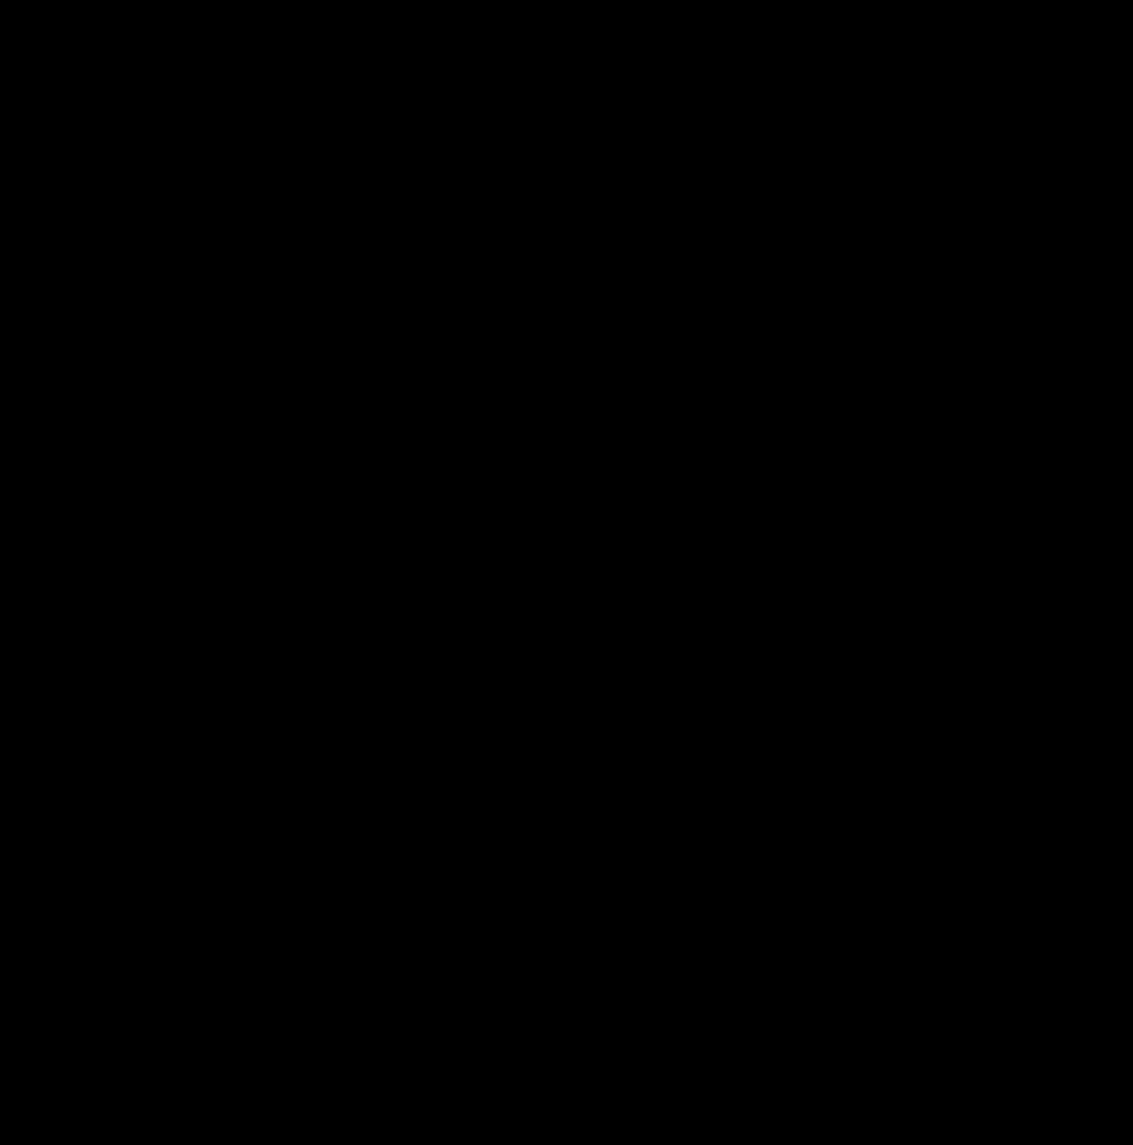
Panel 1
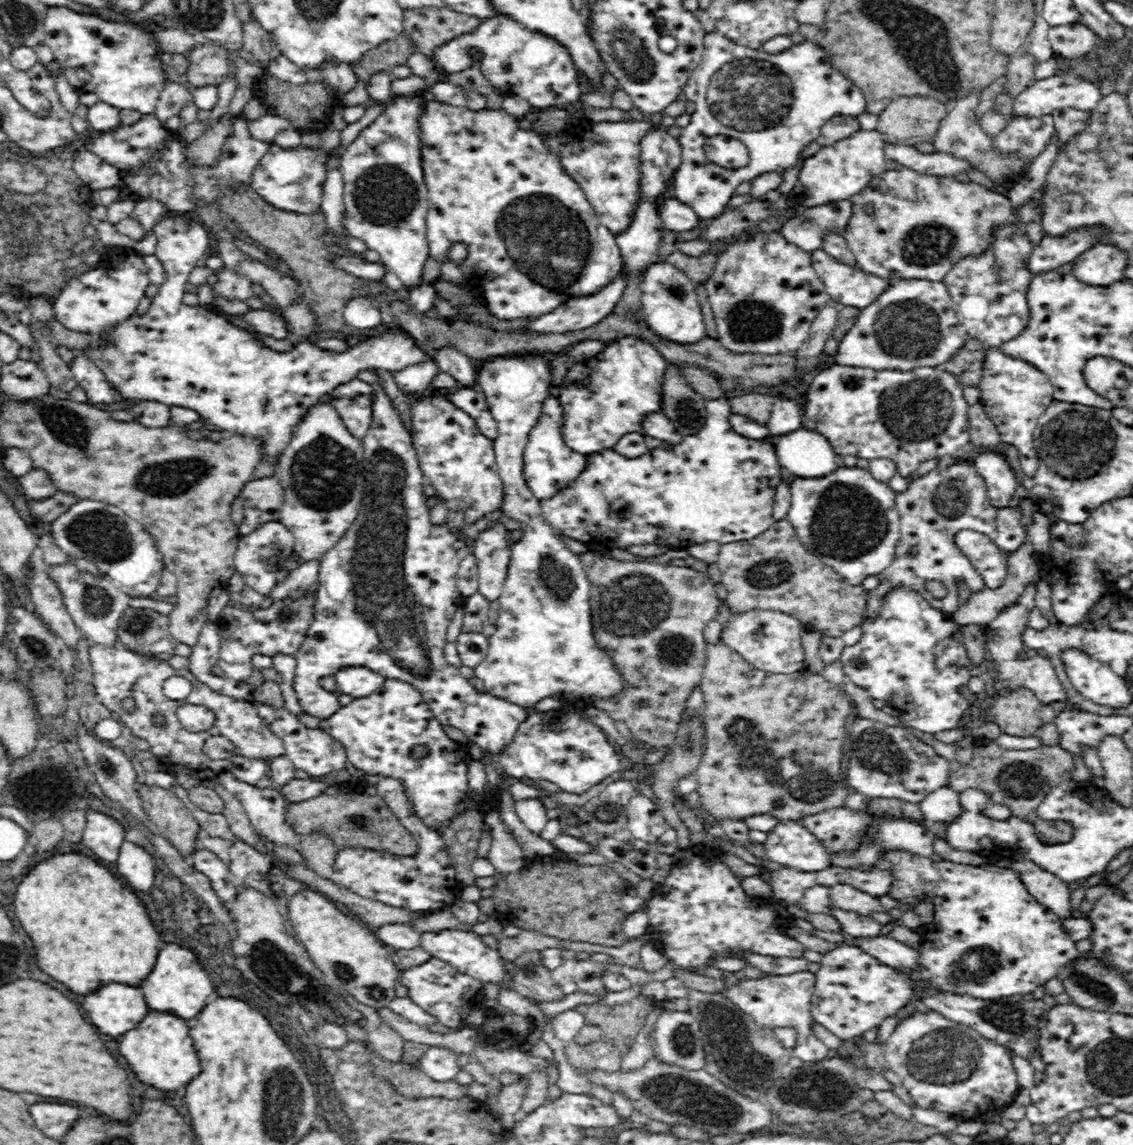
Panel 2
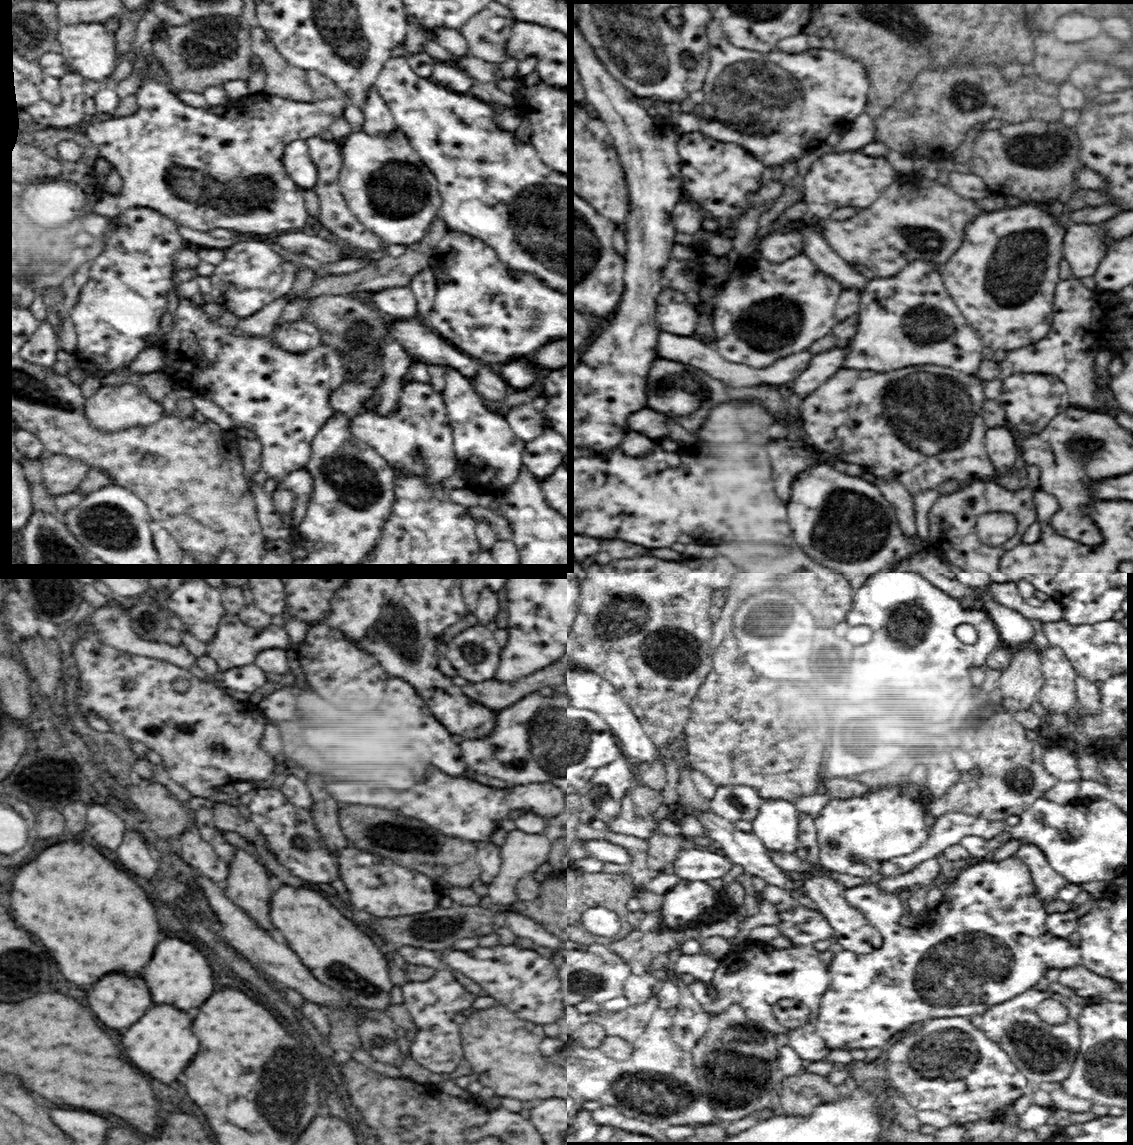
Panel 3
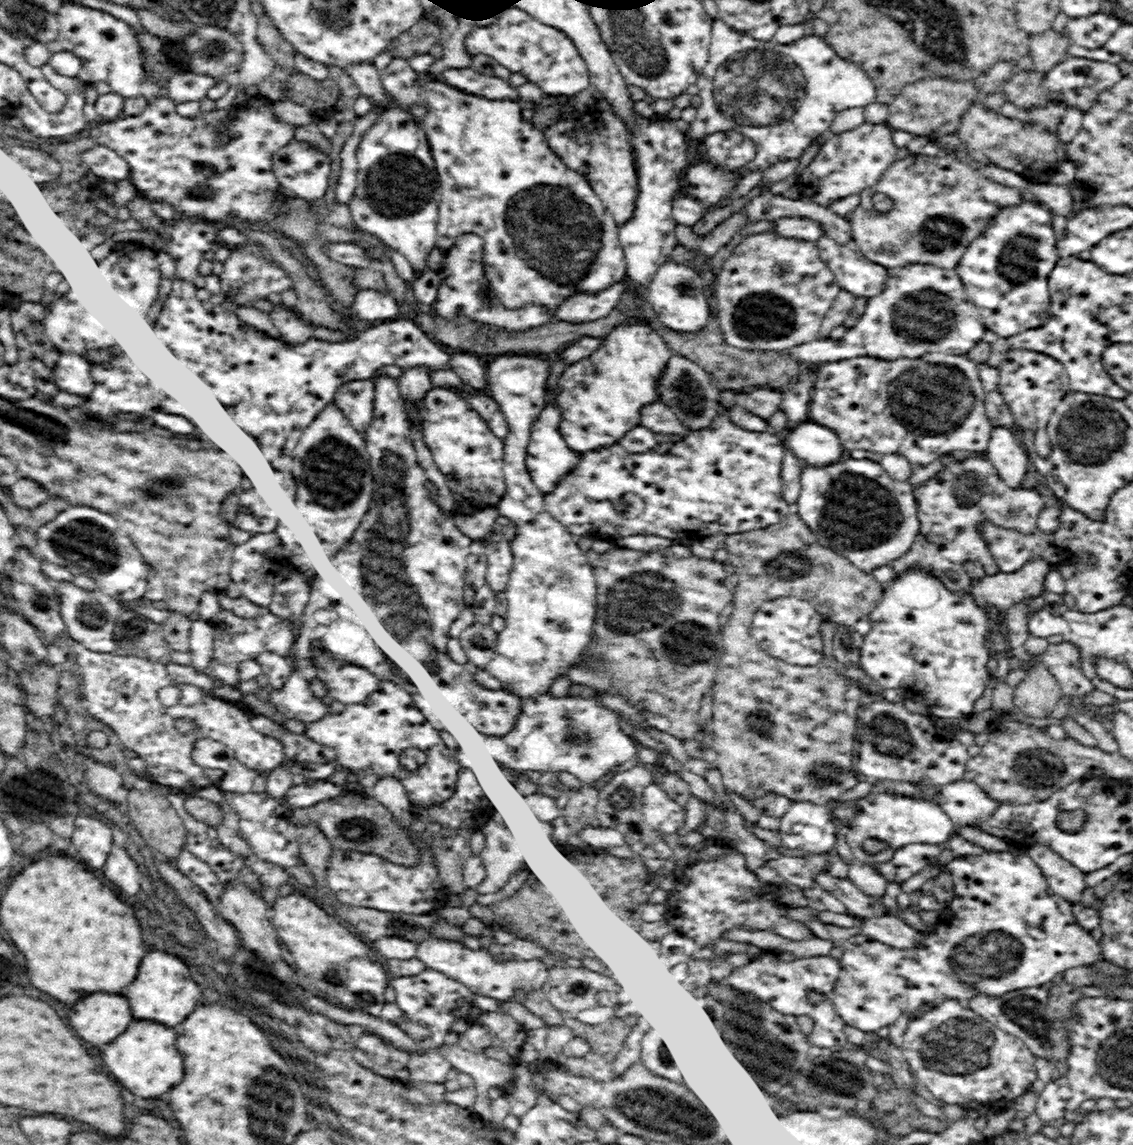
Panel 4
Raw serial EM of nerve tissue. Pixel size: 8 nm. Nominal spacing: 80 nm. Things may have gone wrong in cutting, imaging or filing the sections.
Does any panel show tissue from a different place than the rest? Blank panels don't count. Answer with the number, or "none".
none

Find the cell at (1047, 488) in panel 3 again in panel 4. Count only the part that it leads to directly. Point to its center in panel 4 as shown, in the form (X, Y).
(1098, 444)

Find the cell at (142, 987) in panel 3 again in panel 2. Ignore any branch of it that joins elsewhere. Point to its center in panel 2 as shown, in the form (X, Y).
(117, 1008)

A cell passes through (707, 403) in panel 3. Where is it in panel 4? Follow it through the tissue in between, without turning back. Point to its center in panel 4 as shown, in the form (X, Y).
(693, 395)

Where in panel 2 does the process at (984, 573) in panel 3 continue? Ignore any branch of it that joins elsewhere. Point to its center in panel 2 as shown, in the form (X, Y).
(952, 499)

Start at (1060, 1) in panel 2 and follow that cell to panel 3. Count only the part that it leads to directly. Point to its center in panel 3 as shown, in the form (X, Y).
(1073, 28)

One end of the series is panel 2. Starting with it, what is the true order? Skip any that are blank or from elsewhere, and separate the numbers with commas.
2, 4, 3

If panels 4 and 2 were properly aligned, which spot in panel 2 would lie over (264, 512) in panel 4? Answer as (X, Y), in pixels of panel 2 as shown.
(272, 506)

